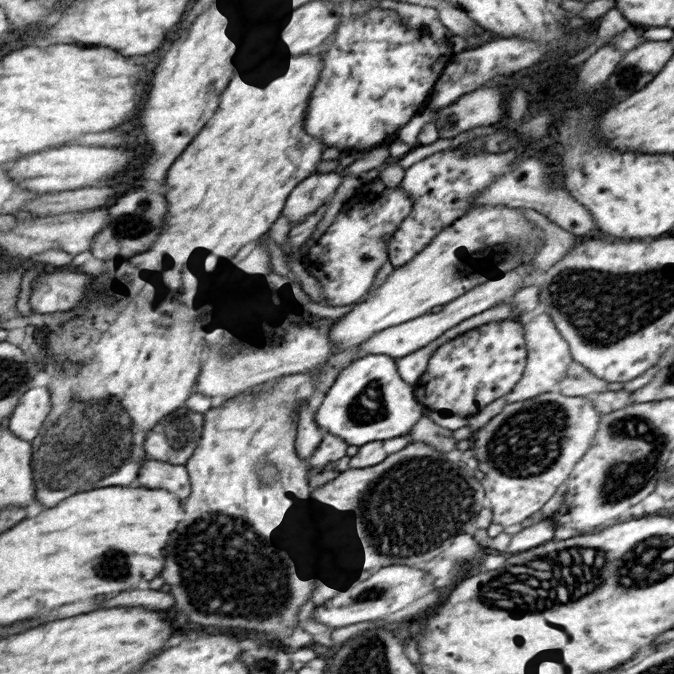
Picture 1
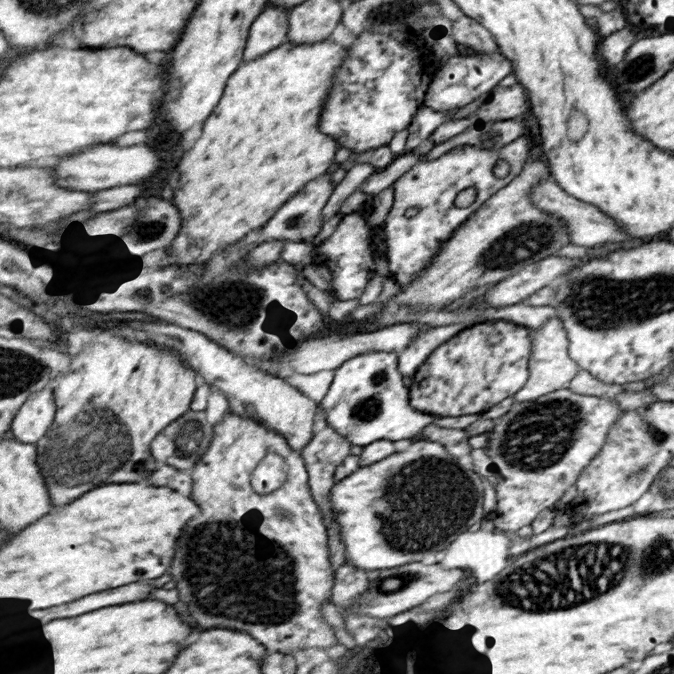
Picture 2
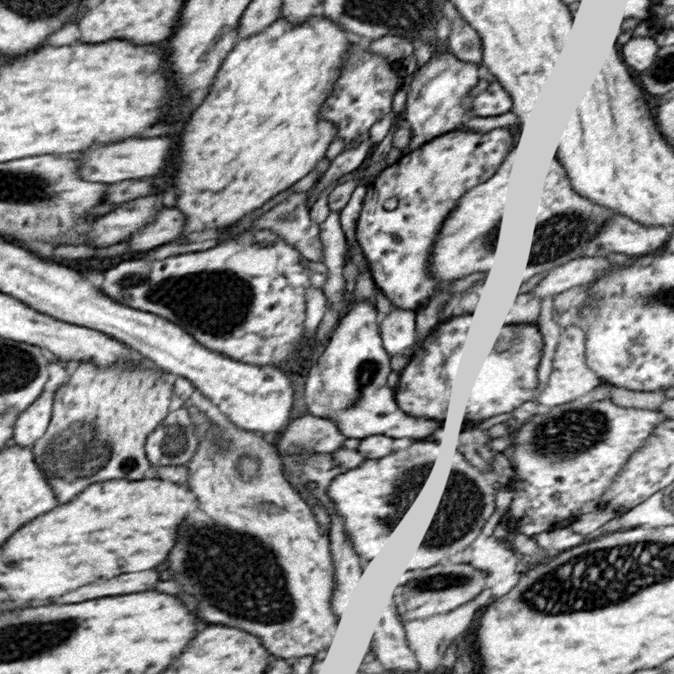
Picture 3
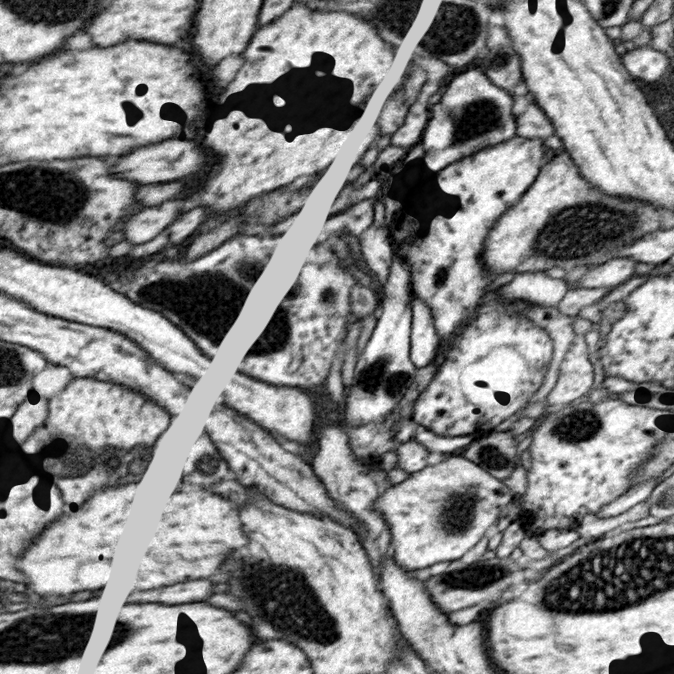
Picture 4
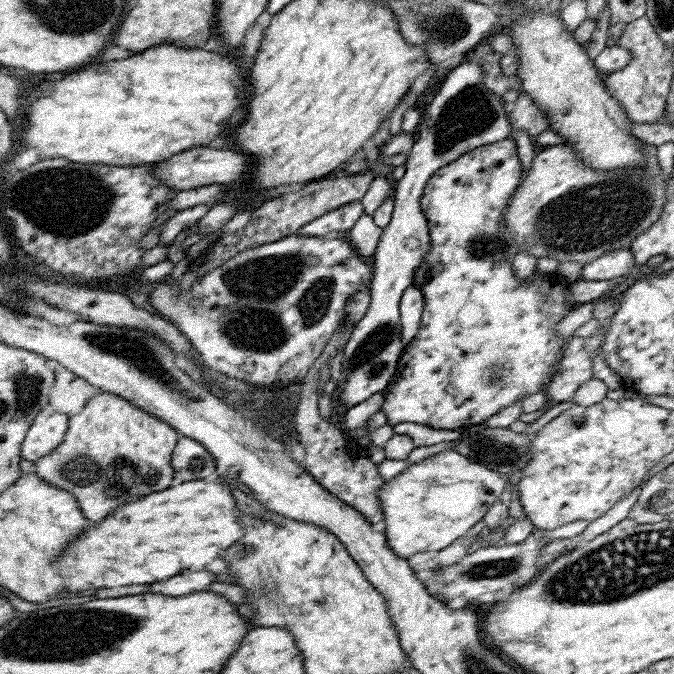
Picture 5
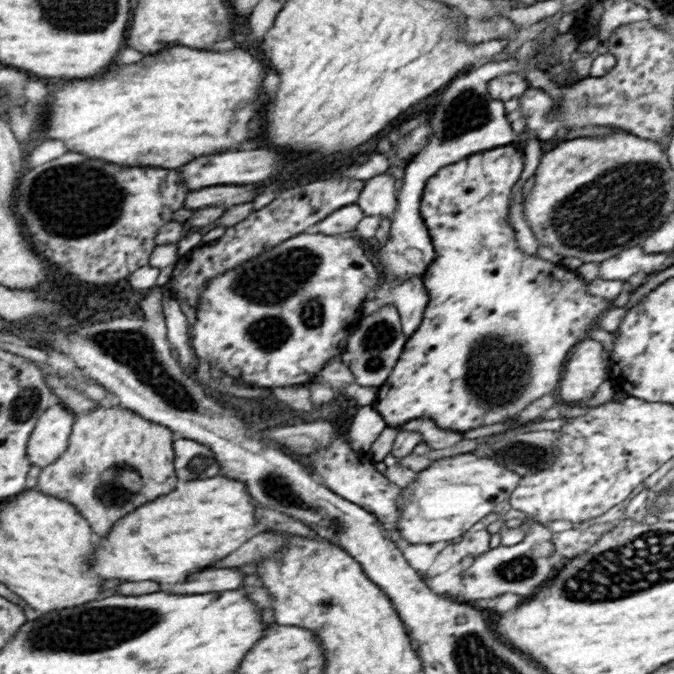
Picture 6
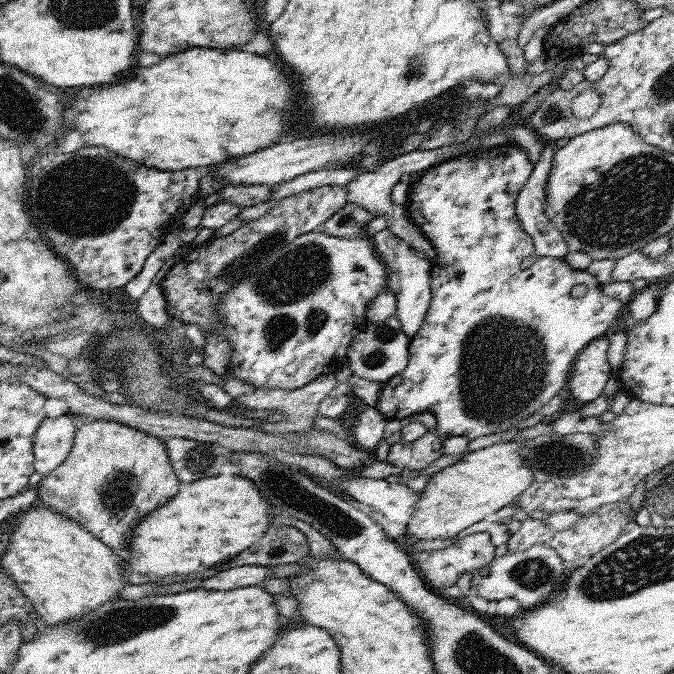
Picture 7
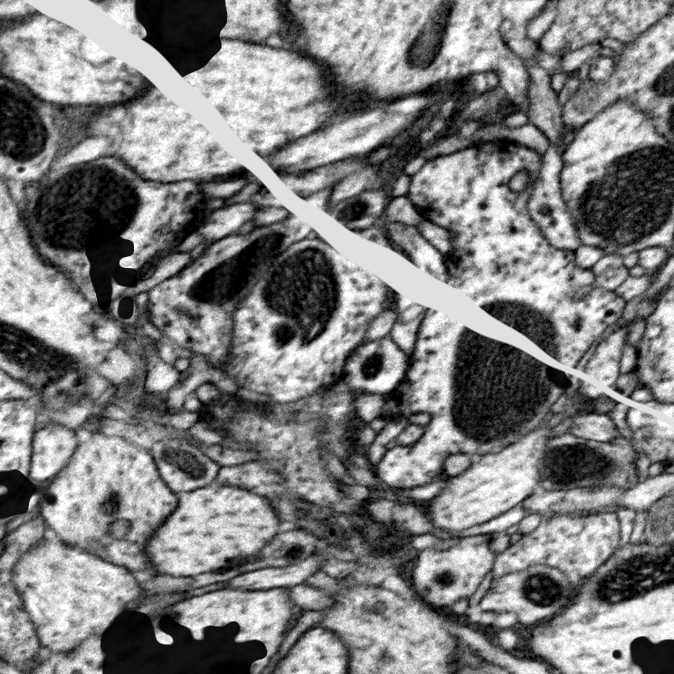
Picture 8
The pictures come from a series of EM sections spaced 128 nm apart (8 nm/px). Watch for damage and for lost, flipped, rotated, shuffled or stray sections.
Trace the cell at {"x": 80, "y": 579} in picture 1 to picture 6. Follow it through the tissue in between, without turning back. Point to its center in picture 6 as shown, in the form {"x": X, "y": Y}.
{"x": 200, "y": 522}

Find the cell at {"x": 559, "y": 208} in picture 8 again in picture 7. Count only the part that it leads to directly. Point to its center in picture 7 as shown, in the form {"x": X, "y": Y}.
{"x": 530, "y": 204}

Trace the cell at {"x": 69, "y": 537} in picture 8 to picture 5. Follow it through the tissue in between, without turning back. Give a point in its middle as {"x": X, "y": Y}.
{"x": 110, "y": 434}

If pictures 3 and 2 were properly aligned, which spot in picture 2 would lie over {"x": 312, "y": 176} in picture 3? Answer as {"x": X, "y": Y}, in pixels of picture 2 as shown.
{"x": 329, "y": 183}

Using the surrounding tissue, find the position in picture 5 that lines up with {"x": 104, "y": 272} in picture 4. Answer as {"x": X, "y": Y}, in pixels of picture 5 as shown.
{"x": 114, "y": 276}

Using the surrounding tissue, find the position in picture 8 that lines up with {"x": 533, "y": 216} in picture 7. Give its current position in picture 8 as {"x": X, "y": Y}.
{"x": 537, "y": 210}

